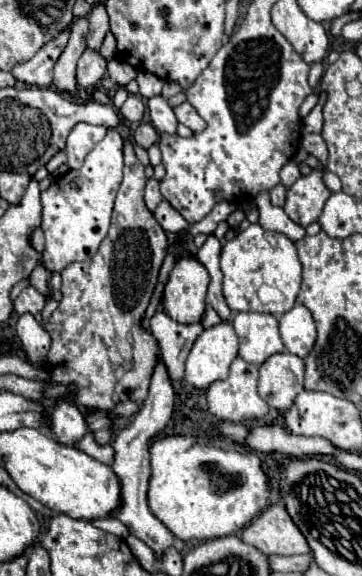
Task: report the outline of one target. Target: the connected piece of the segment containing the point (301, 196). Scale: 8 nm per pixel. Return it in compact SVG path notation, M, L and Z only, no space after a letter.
M312 168L310 174L300 176L290 188L284 204L284 212L300 226L308 226L320 218L324 202L330 198L330 190L322 182L324 170Z

